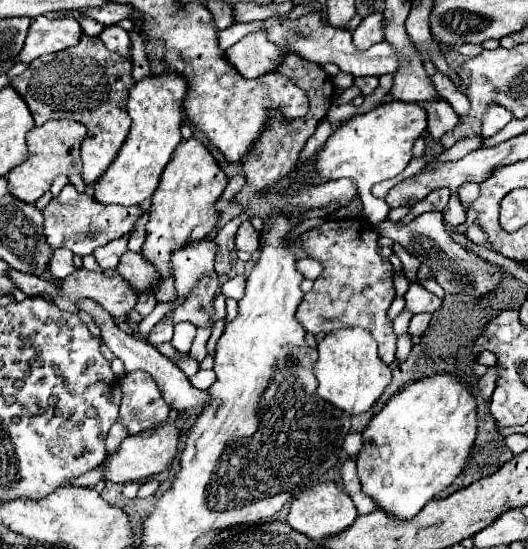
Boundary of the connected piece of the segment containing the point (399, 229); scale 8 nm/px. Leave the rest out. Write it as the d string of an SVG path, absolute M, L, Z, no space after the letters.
M426 212L426 214L414 218L414 222L408 222L408 224L400 224L400 222L394 222L394 220L384 220L376 226L376 234L392 238L396 244L400 244L410 254L414 254L422 264L432 266L436 282L448 294L462 292L462 294L472 294L472 296L478 298L478 296L488 294L500 282L500 270L496 266L488 266L478 256L474 256L466 248L452 242L450 234L444 230L442 212Z

